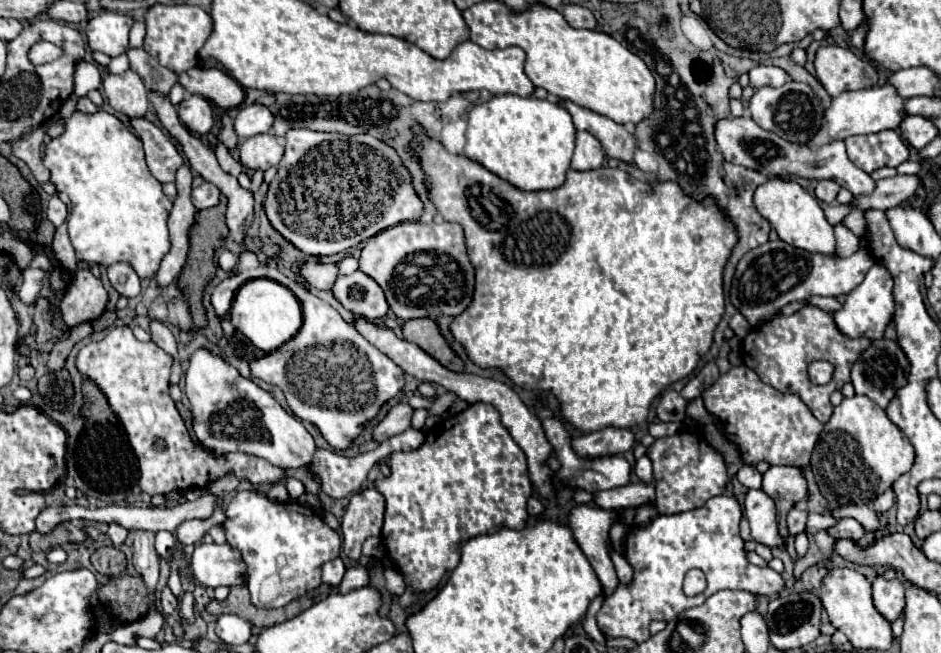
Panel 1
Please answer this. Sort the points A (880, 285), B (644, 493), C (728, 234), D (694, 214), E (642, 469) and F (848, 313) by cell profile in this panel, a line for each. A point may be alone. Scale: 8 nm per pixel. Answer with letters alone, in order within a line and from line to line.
A F
B
C D
E

